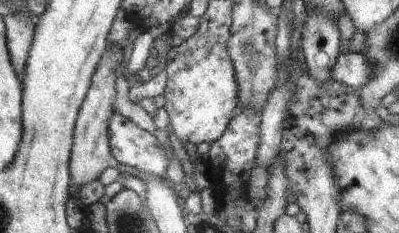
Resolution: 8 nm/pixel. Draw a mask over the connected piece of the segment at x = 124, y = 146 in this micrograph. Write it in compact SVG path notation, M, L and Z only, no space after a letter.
M119 113L113 115L110 132L112 155L124 168L142 170L167 179L169 158L152 133Z

